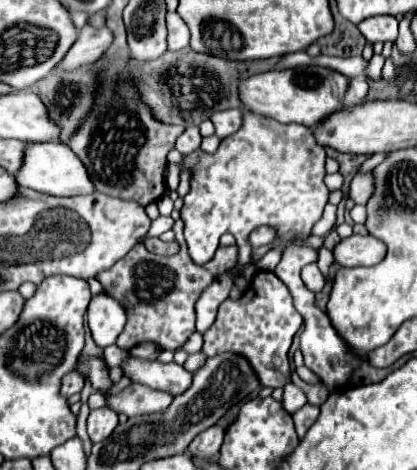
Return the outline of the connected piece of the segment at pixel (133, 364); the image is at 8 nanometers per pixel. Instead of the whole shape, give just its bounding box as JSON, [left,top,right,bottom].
[122,357,192,397]

